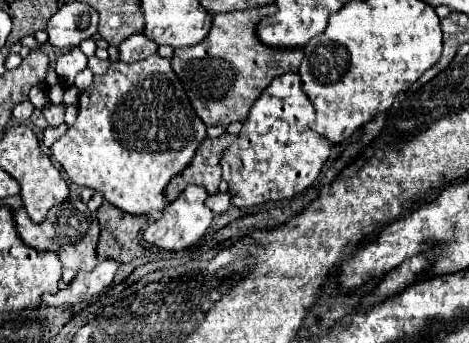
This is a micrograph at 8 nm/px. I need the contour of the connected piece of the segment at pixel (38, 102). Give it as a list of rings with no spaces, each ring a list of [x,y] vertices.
[[[39,83],[35,85],[31,91],[29,91],[29,101],[35,105],[35,107],[45,107],[49,103],[49,85],[47,83]]]

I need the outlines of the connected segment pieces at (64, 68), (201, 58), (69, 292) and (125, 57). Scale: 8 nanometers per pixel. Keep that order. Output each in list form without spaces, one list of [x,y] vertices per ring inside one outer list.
[[[73,47],[69,51],[65,51],[59,59],[57,59],[57,75],[61,77],[61,85],[63,89],[73,85],[73,79],[79,71],[83,71],[87,67],[87,55],[81,51],[81,47]]]
[[[263,5],[247,11],[219,13],[213,17],[211,31],[201,43],[175,49],[171,67],[181,79],[195,113],[205,125],[229,125],[235,121],[243,123],[249,115],[249,107],[253,107],[255,99],[263,93],[271,79],[283,73],[299,71],[303,47],[299,47],[299,51],[271,51],[271,47],[263,47],[263,43],[255,39],[257,23],[275,11],[275,5]]]
[[[115,259],[101,261],[91,273],[77,273],[67,289],[60,290],[55,295],[44,294],[43,303],[48,306],[69,307],[78,303],[94,302],[110,289],[117,267],[119,263]]]
[[[135,33],[119,45],[123,63],[135,63],[141,59],[147,59],[149,55],[157,53],[157,49],[159,49],[159,45],[153,43],[151,39],[147,39],[143,33]]]

